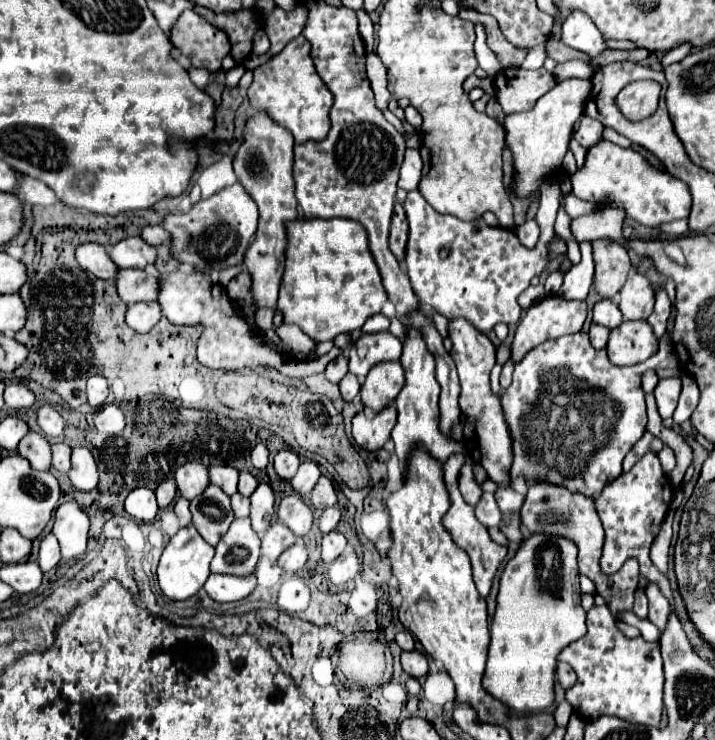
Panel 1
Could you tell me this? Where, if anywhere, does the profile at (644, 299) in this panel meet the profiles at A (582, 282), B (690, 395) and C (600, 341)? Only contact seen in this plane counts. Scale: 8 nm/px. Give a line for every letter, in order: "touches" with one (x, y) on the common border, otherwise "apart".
A: apart
B: apart
C: apart

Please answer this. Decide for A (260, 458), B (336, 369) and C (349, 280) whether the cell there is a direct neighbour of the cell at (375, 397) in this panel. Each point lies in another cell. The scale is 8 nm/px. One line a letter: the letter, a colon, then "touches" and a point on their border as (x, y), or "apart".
A: apart
B: apart
C: apart

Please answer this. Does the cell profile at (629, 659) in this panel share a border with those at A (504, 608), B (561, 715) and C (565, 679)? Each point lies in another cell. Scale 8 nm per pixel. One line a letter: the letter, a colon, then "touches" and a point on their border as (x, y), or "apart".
A: touches (576, 639)
B: touches (569, 705)
C: touches (574, 672)

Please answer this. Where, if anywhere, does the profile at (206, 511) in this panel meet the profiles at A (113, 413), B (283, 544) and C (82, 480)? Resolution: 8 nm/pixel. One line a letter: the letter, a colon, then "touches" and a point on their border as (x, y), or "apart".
A: apart
B: apart
C: apart

